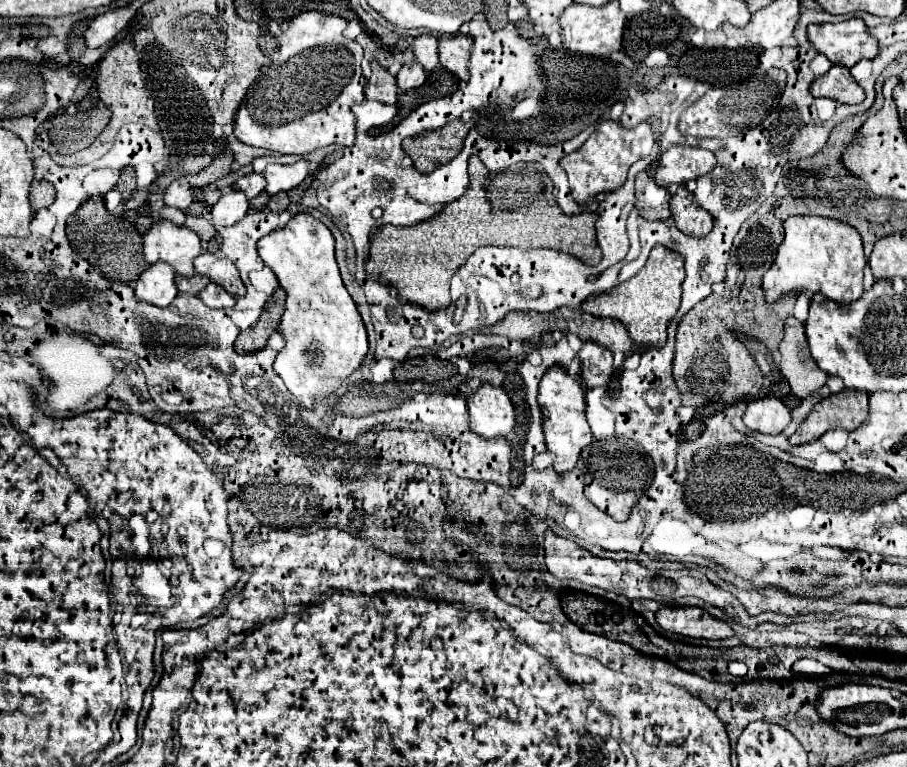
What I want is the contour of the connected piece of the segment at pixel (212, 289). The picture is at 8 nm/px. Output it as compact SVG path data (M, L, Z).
M209 283L201 293L199 293L201 301L211 307L211 309L219 309L219 307L233 307L235 305L235 297L229 295L227 291L223 291L219 285Z

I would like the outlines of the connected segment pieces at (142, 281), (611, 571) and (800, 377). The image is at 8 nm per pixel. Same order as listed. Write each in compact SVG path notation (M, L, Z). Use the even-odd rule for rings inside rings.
M163 261L149 265L135 285L135 297L137 301L151 303L155 307L167 307L177 295L175 287L175 271L171 265L165 265Z
M553 531L545 533L545 565L547 565L547 571L557 579L581 581L581 583L595 585L595 587L601 587L611 593L619 593L627 599L649 599L647 587L653 585L653 581L649 579L651 573L643 565L639 565L635 561L597 559L591 553L579 549L573 541L567 541L567 539L555 535ZM567 545L571 545L571 547L567 547ZM637 565L639 565L639 571L637 571ZM637 579L639 579L639 591L637 591Z
M789 317L785 323L785 339L779 351L781 351L779 369L795 397L805 399L825 385L829 375L821 371L813 361L805 337L805 327L795 317Z

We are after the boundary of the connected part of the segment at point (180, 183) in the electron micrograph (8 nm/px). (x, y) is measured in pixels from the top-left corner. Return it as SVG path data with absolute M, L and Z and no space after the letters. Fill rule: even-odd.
M187 177L175 179L175 181L165 189L165 203L167 203L169 207L181 209L181 211L185 211L185 209L193 203L193 193L191 193L191 185L189 185Z

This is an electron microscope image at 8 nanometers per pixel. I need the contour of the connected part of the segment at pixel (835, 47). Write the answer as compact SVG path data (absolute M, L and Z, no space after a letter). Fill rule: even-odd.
M861 19L809 25L807 39L831 63L843 67L853 67L857 61L873 59L879 53L877 39L869 35Z

